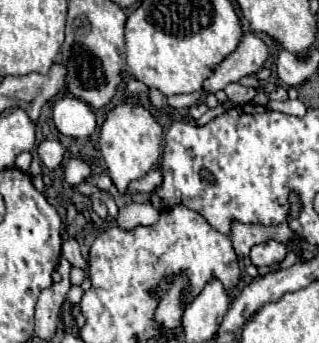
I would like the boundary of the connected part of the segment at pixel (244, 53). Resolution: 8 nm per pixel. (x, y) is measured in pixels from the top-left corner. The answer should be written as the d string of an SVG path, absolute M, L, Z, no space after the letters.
M254 32L244 34L238 48L204 82L204 92L218 92L230 82L238 82L244 76L260 72L266 58L268 58L268 46L264 44L264 40Z

